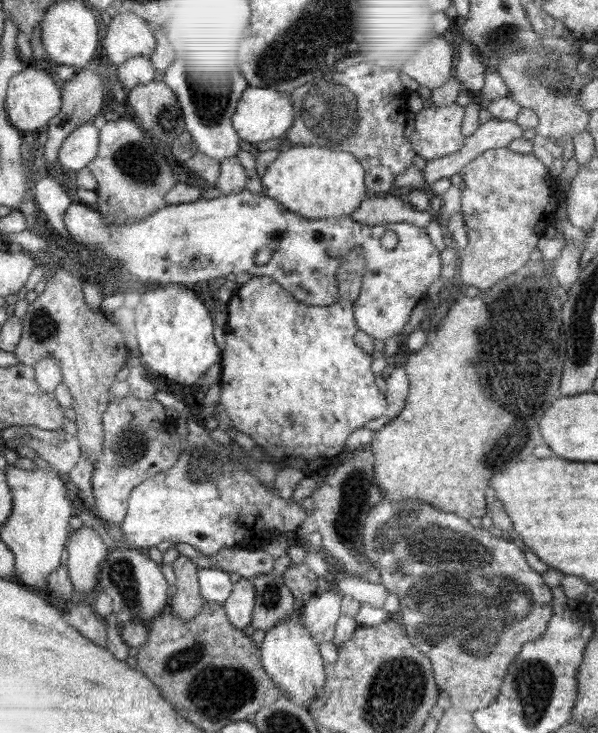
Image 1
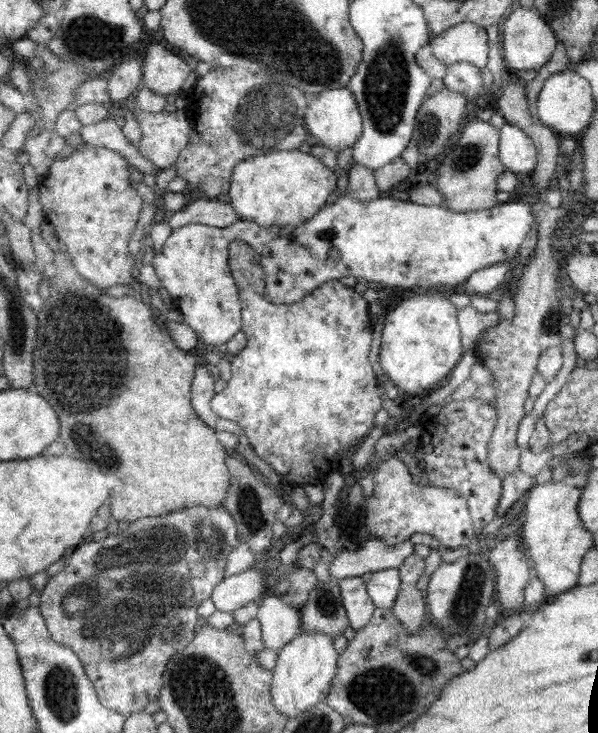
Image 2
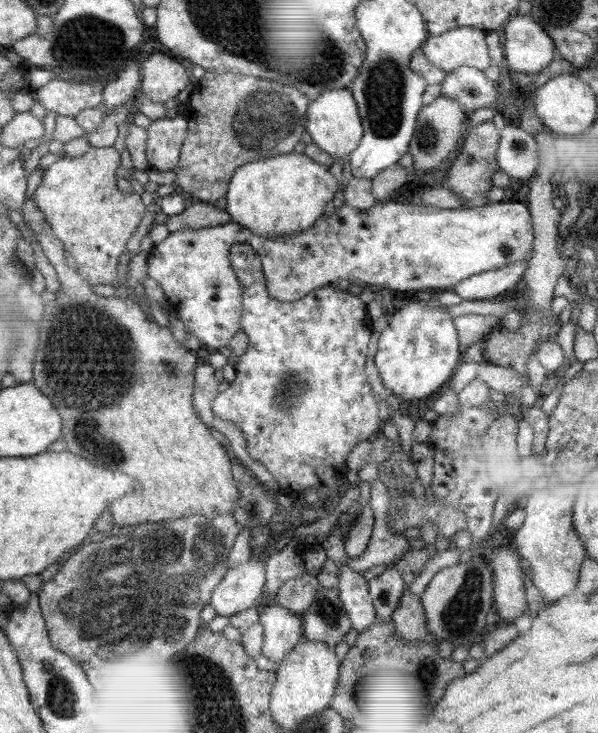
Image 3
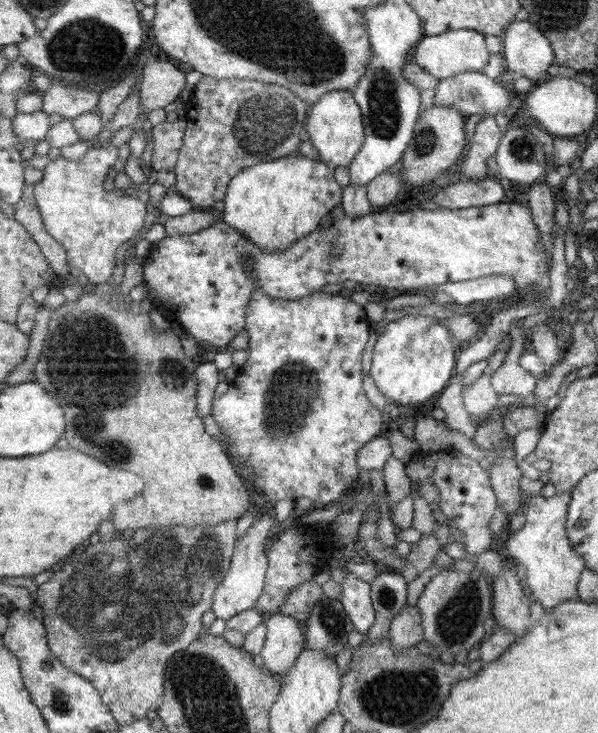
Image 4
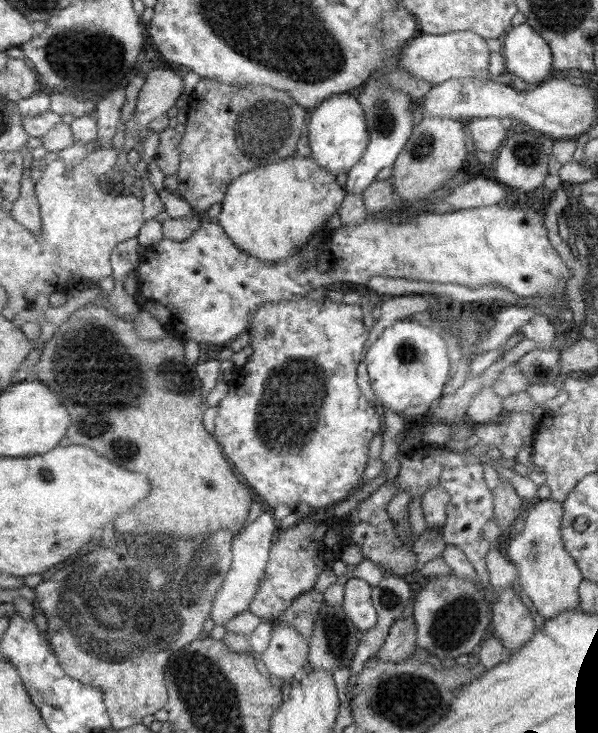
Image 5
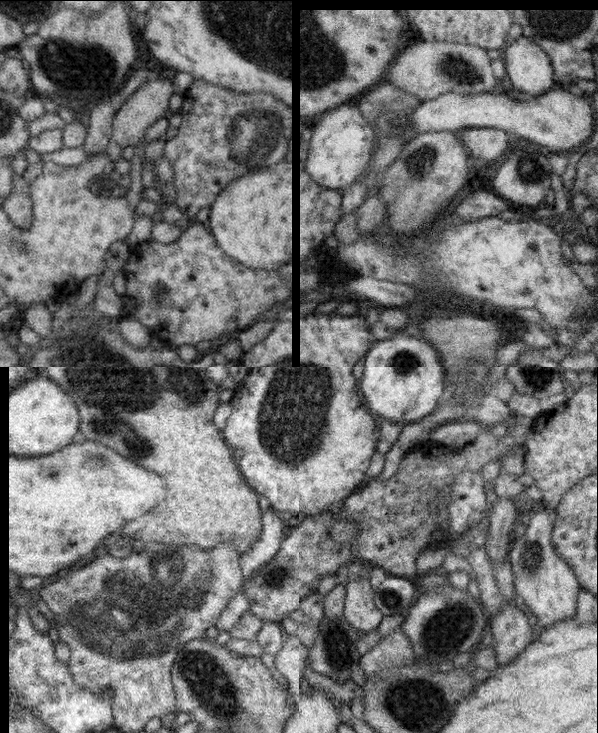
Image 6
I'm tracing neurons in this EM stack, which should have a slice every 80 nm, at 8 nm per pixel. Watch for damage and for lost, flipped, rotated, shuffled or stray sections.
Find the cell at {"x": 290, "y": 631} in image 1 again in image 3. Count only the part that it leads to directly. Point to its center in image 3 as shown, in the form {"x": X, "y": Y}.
{"x": 307, "y": 684}

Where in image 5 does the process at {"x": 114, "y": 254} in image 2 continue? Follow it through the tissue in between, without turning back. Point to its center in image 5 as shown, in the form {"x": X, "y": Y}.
{"x": 82, "y": 226}

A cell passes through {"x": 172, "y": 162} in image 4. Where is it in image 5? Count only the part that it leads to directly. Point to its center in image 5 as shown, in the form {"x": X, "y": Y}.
{"x": 168, "y": 157}

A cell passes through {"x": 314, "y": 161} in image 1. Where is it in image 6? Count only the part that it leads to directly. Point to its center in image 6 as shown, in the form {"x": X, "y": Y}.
{"x": 262, "y": 221}

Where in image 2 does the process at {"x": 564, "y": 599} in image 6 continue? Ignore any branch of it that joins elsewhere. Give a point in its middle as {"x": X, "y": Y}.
{"x": 552, "y": 535}

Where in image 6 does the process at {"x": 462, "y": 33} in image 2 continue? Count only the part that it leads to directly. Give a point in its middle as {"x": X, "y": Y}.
{"x": 428, "y": 70}

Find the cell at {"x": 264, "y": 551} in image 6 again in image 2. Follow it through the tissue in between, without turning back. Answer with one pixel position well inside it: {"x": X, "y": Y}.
{"x": 233, "y": 594}

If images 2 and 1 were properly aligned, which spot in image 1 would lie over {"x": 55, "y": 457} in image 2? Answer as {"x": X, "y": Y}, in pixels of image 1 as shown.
{"x": 542, "y": 457}

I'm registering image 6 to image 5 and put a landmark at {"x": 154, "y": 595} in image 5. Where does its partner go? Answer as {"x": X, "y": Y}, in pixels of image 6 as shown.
{"x": 162, "y": 595}

